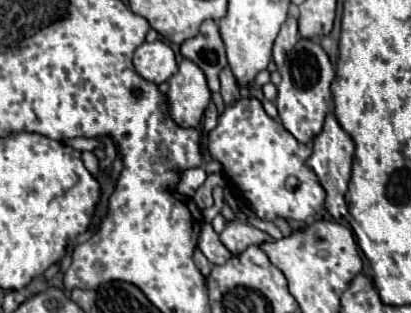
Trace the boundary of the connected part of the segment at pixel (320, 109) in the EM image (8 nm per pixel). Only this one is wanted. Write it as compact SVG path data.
M300 39L288 53L284 65L280 67L280 75L282 83L278 85L278 99L276 99L280 121L300 143L310 145L312 139L322 131L324 119L330 113L332 105L330 83L334 79L334 67L324 49L316 41Z

